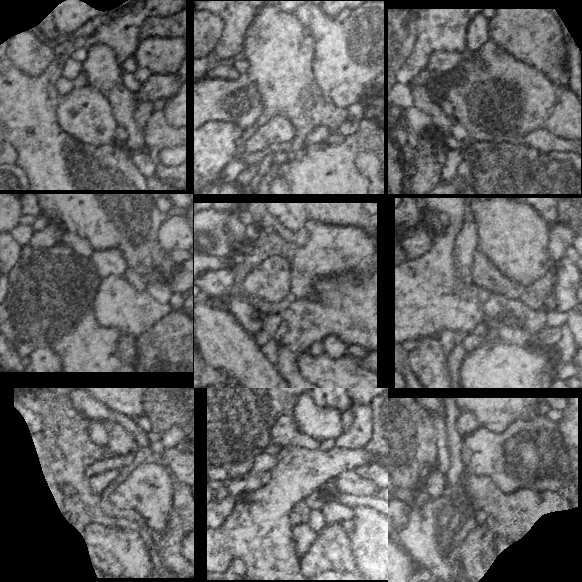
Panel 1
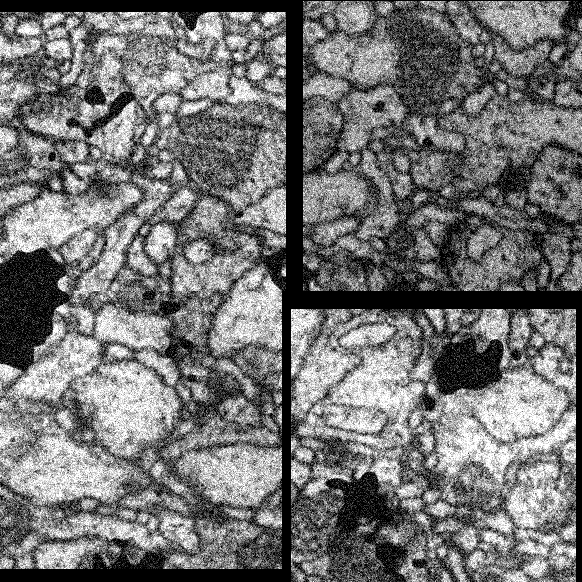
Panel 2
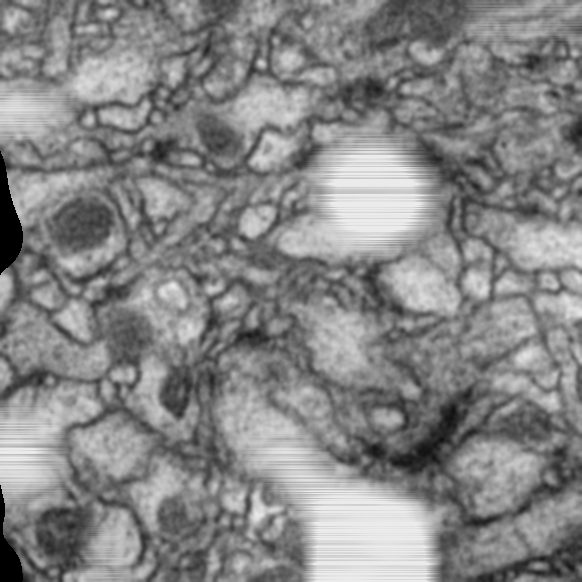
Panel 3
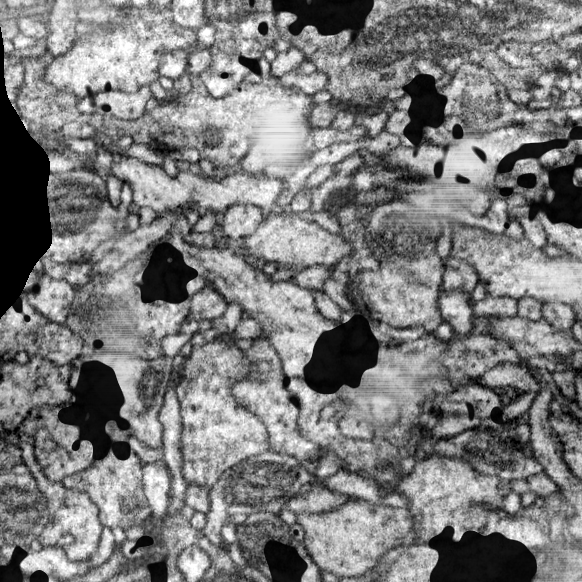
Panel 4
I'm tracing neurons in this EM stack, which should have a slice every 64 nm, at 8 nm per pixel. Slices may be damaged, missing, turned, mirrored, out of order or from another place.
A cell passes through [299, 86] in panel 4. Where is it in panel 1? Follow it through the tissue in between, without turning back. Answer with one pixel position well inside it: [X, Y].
[122, 442]

